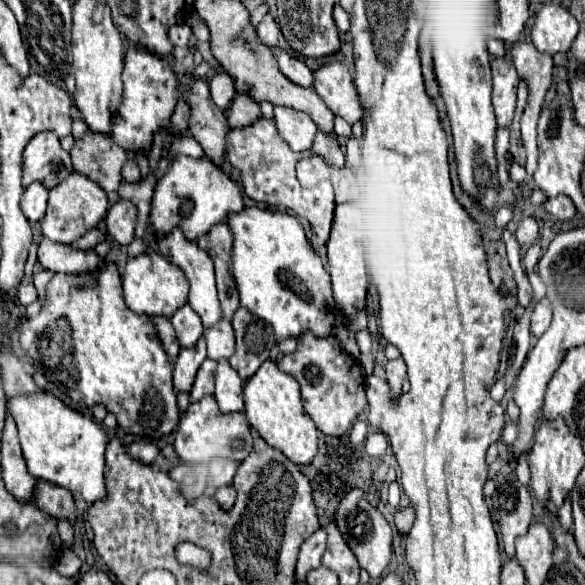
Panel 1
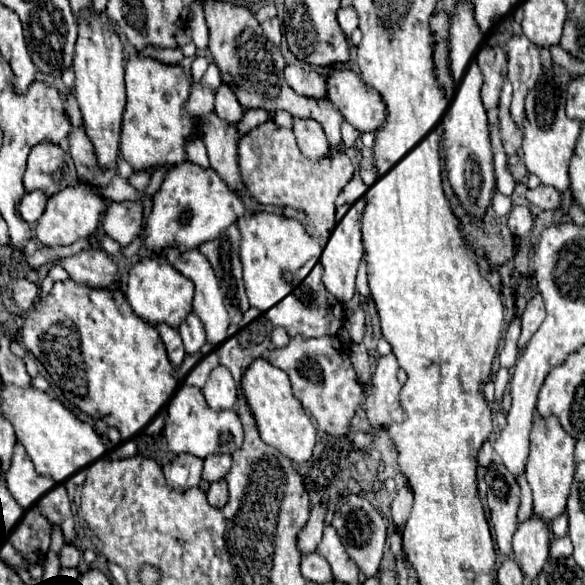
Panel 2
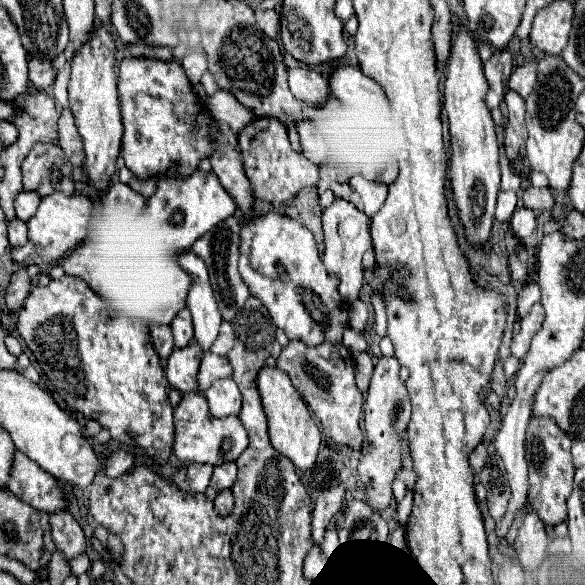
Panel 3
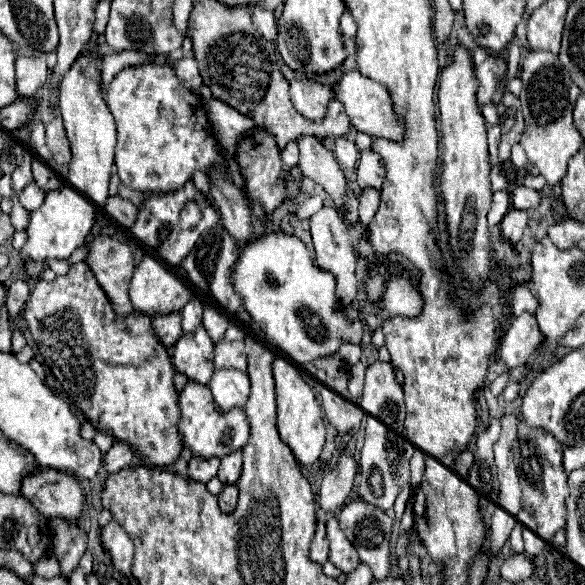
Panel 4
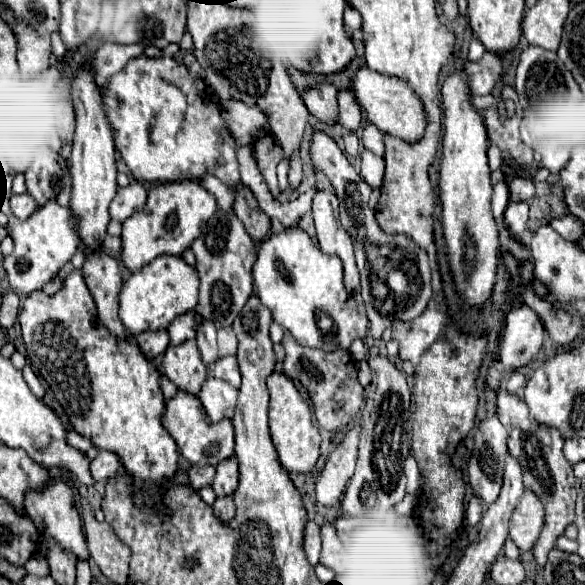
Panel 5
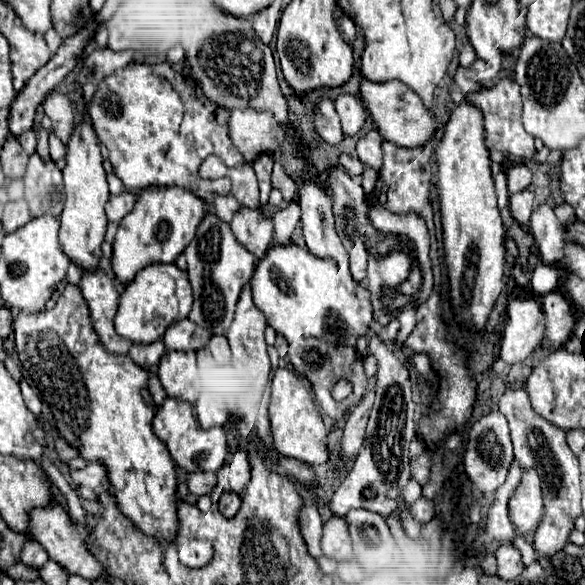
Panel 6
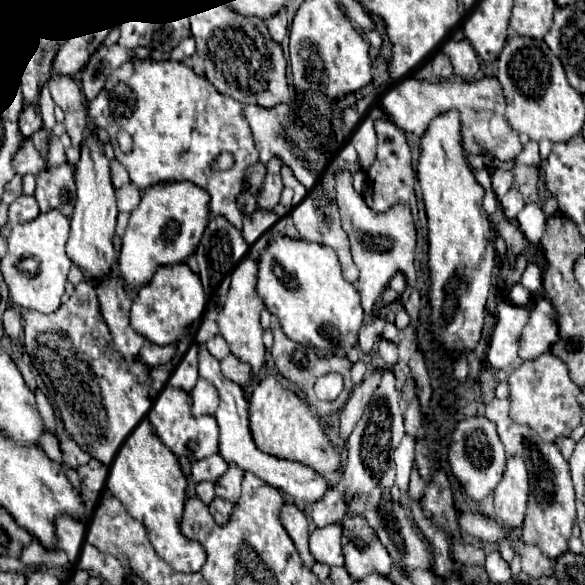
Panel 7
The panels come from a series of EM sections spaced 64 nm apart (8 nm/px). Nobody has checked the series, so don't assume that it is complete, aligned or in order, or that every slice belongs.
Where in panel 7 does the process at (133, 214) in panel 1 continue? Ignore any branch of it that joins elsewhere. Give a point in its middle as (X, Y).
(127, 197)

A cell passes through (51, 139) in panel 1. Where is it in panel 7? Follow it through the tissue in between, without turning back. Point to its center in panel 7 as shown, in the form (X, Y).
(57, 190)

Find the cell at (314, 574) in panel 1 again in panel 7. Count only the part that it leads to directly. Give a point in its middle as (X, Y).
(295, 523)

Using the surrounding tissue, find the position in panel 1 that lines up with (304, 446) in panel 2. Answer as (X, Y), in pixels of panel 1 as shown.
(309, 450)

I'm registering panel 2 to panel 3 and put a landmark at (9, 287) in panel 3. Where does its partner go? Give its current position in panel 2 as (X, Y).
(13, 291)

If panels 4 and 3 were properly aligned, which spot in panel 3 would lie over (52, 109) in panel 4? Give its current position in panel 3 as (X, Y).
(59, 100)

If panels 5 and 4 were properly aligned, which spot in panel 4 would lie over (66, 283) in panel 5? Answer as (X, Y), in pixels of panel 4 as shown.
(73, 274)

